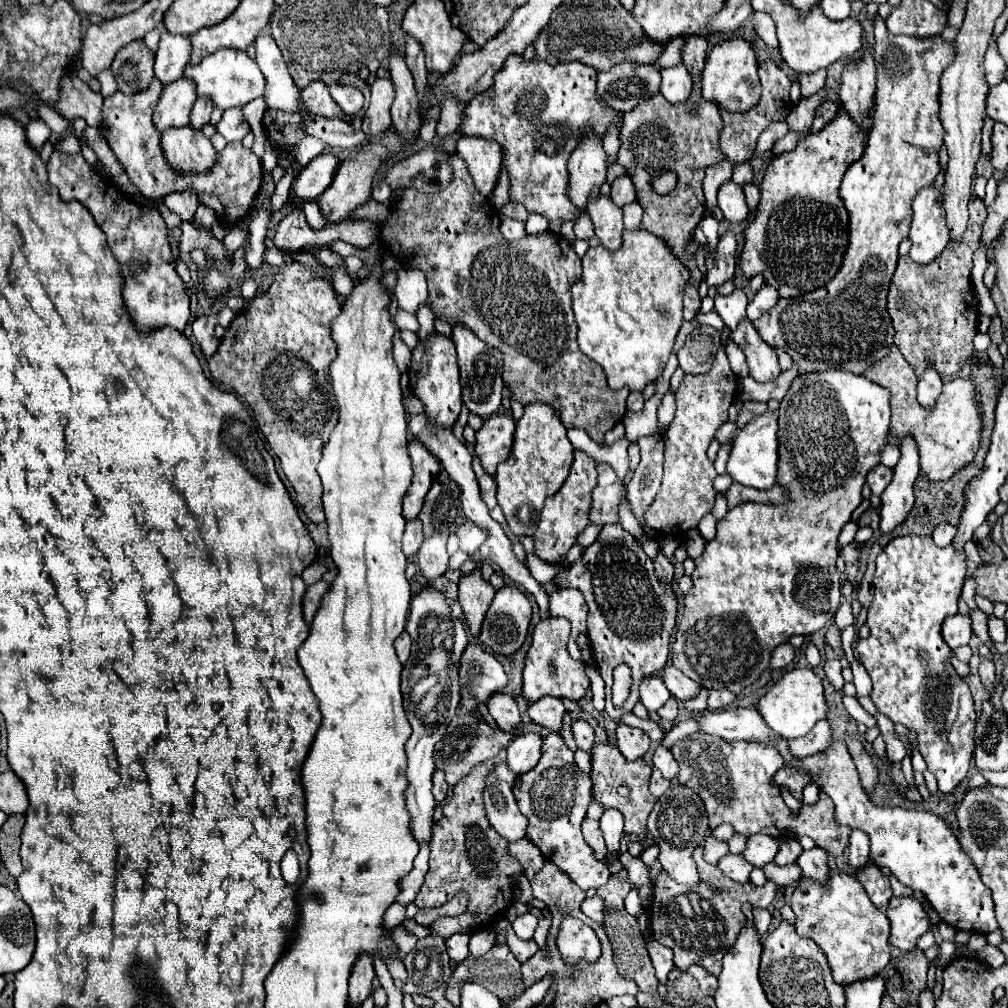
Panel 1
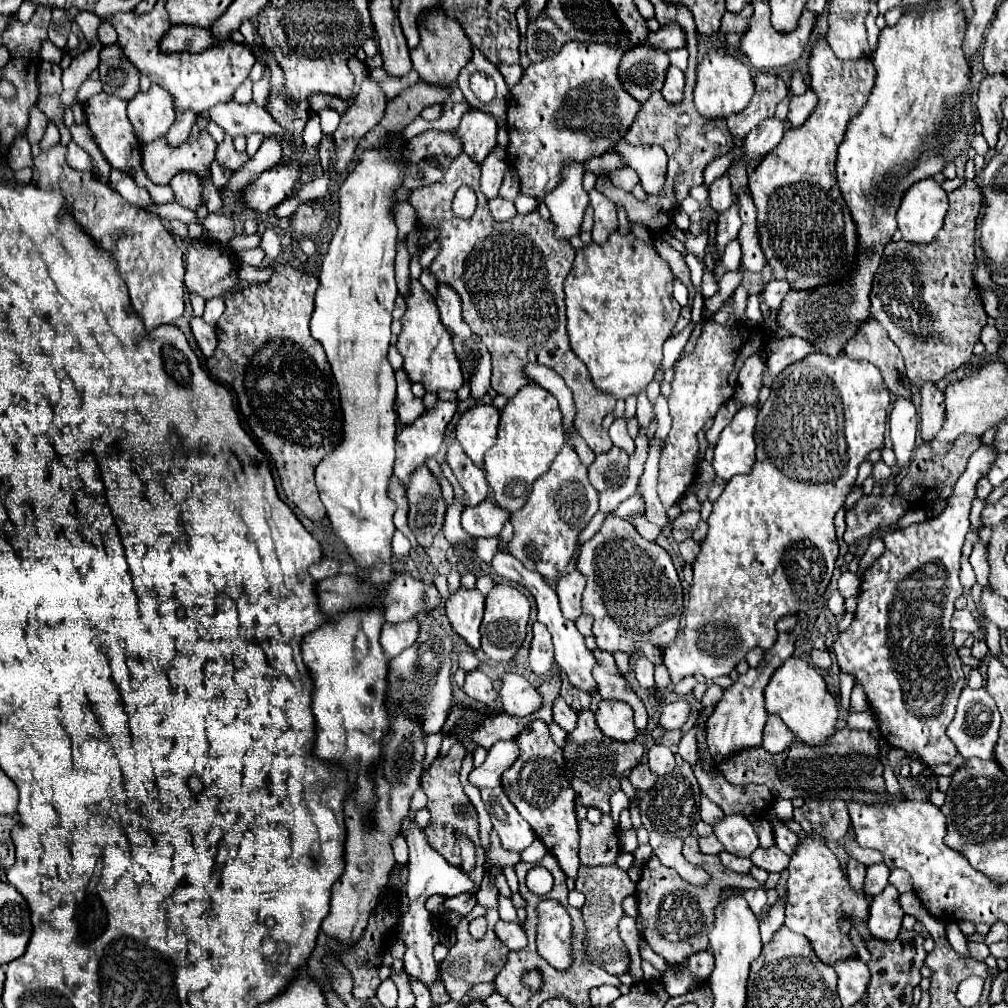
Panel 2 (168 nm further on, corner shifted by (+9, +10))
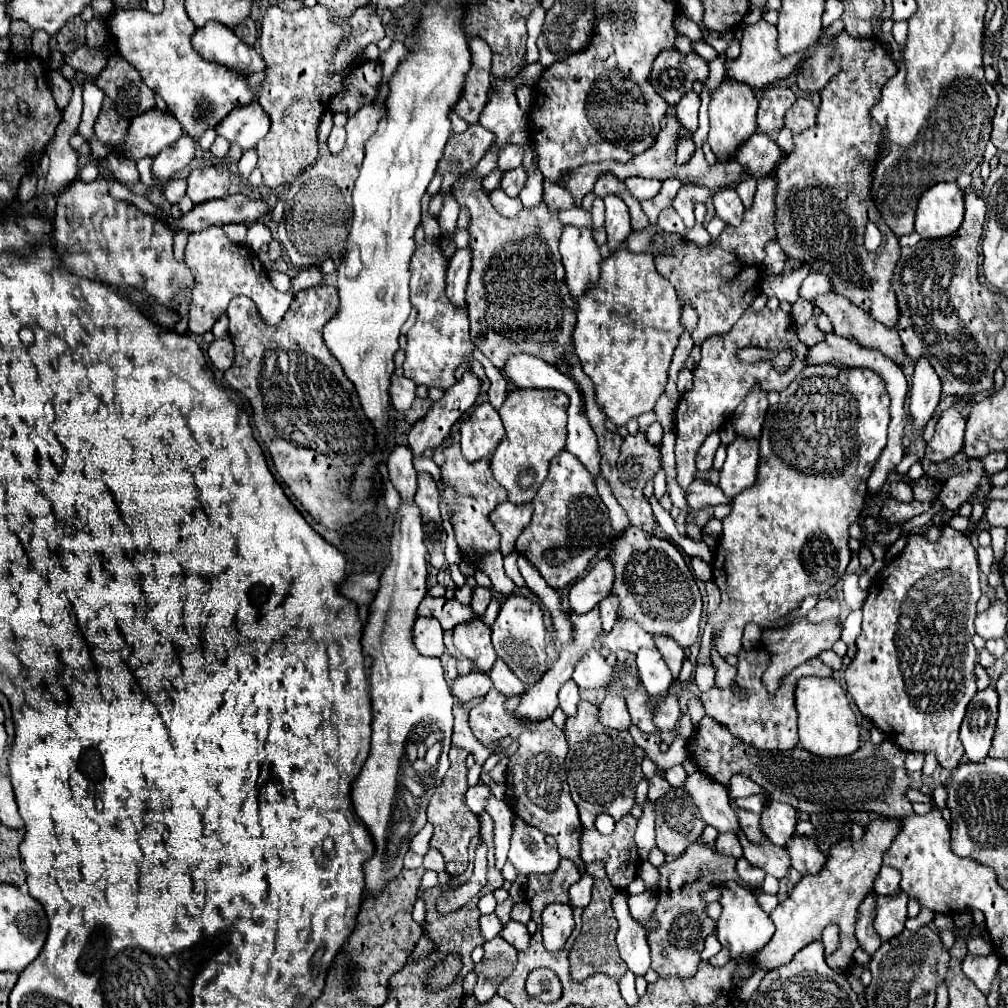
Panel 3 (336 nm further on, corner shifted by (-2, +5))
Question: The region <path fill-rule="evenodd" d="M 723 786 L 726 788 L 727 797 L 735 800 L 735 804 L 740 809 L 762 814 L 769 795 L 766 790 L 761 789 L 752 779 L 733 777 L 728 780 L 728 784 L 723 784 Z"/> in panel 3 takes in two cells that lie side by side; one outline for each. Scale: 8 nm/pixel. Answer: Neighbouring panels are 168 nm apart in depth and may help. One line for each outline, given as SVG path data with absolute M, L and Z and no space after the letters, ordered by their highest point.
M733 777L728 780L728 784L723 784L723 786L726 788L729 799L735 800L754 794L764 794L766 798L769 798L766 790L761 789L757 783L746 777Z
M754 794L745 798L735 799L735 804L740 807L740 809L747 809L747 811L762 814L767 800L768 798L766 798L764 794Z

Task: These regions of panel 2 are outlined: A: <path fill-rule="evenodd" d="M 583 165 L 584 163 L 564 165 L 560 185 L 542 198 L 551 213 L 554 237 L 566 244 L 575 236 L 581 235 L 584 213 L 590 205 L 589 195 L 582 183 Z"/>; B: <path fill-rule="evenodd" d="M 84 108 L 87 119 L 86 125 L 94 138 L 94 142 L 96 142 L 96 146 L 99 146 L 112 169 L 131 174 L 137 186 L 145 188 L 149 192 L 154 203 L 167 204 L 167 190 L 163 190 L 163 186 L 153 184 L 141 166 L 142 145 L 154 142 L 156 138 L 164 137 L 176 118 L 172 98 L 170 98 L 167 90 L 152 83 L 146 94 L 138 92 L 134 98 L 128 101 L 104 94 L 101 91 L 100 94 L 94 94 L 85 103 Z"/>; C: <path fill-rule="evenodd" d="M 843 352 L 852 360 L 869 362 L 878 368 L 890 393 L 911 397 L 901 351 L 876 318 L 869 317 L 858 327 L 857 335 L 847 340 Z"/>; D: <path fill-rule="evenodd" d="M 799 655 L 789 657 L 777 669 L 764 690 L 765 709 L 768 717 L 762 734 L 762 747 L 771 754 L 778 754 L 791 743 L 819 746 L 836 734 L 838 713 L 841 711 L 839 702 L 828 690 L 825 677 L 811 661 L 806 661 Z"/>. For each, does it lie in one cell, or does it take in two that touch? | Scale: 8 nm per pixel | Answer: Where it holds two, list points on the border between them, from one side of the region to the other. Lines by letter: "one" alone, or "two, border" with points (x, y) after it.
A: one
B: two, border (127, 101), (125, 109), (126, 118), (132, 126), (134, 135), (142, 144)
C: one
D: two, border (768, 714), (774, 713), (786, 725), (795, 741)

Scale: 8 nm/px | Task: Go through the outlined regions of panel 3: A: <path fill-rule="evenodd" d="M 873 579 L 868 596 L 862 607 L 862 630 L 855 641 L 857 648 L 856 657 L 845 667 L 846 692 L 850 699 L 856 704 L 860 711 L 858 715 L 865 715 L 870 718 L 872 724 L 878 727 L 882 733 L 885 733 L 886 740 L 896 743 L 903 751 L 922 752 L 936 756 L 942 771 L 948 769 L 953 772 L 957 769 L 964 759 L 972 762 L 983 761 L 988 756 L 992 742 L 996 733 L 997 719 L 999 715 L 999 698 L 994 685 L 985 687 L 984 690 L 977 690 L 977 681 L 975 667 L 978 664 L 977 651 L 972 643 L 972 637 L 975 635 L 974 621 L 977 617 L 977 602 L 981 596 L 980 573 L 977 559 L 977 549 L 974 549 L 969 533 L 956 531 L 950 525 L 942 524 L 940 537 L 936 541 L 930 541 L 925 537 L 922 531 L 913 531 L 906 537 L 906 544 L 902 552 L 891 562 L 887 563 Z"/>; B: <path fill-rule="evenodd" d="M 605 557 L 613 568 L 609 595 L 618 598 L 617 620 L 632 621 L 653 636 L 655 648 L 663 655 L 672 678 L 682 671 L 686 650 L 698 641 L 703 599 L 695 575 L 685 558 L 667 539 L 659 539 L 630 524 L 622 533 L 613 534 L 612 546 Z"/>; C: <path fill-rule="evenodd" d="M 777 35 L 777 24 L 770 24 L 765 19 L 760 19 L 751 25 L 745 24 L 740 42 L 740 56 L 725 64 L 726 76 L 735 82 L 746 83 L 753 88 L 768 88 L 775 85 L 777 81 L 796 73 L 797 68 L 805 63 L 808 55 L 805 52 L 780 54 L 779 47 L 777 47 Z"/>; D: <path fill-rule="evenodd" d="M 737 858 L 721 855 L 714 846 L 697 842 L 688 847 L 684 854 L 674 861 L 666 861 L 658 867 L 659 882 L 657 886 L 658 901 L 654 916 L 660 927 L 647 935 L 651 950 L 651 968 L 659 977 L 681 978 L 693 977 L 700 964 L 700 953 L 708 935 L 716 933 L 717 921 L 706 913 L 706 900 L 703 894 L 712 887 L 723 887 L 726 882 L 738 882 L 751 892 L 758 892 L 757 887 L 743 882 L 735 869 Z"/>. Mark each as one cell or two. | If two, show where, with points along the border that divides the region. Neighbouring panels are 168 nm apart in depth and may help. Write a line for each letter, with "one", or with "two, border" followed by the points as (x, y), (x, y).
A: two, border (977, 690), (965, 708), (958, 731), (966, 758)
B: two, border (652, 635), (659, 633), (667, 634), (685, 650)
C: one
D: one

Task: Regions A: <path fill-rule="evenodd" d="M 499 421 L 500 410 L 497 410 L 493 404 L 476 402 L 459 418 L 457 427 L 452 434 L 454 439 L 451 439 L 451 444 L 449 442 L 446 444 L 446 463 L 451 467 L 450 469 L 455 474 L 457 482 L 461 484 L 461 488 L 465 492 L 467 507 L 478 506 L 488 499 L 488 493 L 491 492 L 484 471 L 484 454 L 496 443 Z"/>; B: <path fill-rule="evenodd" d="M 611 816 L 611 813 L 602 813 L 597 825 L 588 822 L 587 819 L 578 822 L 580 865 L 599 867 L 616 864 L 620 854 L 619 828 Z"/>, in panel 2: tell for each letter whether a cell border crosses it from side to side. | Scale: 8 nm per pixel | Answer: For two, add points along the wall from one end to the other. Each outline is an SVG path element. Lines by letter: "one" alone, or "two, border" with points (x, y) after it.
A: two, border (453, 439), (458, 442), (463, 452), (477, 466), (483, 469)
B: one

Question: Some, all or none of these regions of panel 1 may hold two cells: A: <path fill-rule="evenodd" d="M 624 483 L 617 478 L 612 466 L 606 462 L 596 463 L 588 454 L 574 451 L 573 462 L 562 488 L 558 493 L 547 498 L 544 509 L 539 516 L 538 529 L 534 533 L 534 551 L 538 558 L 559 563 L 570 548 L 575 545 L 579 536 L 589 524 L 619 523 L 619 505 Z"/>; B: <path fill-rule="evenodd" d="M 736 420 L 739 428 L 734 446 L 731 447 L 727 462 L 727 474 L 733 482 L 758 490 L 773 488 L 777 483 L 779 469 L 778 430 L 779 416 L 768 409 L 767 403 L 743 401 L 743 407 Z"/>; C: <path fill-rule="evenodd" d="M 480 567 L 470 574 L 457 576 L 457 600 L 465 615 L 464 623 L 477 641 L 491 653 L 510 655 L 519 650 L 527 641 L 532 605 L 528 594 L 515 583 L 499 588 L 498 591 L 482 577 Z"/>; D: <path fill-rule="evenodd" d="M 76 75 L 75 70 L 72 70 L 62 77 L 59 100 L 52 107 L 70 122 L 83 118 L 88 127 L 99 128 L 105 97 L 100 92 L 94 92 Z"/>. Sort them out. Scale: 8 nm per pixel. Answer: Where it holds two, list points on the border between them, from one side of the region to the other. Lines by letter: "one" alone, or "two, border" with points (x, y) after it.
A: two, border (597, 463), (595, 465), (596, 482), (590, 493), (589, 523)
B: two, border (767, 409), (750, 419), (739, 429)
C: two, border (496, 591), (483, 616), (477, 637)
D: one

